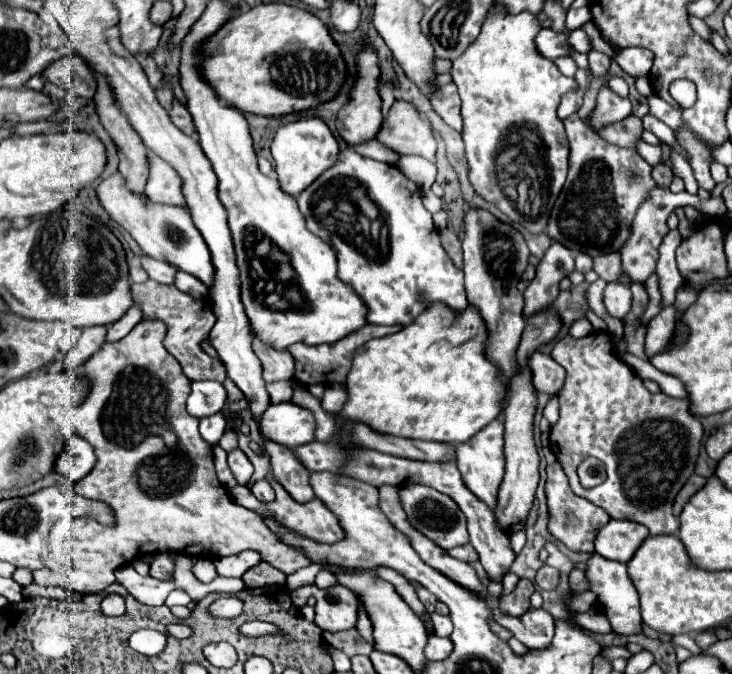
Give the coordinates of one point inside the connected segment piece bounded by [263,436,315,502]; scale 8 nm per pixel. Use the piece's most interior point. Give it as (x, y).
(289, 471)

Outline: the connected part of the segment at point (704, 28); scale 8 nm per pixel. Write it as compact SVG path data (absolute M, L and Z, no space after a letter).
M690 15L689 23L691 27L693 27L694 32L701 36L703 40L705 40L706 42L712 42L711 31L704 20Z

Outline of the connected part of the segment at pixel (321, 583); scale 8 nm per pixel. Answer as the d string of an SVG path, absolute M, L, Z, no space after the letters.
M322 569L315 578L315 585L321 589L329 588L337 584L337 578L326 569Z

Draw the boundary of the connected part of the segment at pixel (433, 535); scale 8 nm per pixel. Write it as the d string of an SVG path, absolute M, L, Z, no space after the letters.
M409 484L399 490L401 492L401 502L405 504L405 510L409 512L409 520L419 532L423 532L427 538L431 538L435 544L439 544L445 550L451 550L455 546L467 544L469 542L469 532L467 532L467 520L461 508L453 498L447 494L437 492L435 488L421 486L421 484Z

